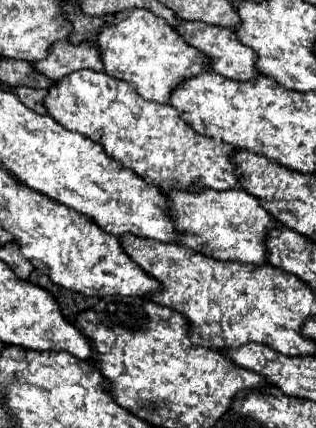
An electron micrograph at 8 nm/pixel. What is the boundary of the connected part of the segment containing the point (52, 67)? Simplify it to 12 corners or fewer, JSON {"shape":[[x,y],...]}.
{"shape":[[57,41],[35,69],[59,81],[77,71],[103,71],[95,45]]}

